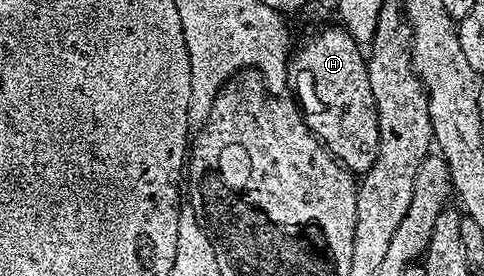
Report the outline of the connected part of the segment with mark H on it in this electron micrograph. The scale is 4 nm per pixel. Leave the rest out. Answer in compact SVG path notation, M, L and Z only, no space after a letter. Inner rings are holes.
M343 26L335 27L322 29L297 52L295 49L286 65L286 72L289 77L292 75L292 88L296 91L294 100L304 115L306 126L342 167L353 174L363 174L370 170L370 166L374 166L374 158L378 158L378 110L374 102L374 90L370 90L368 62L361 45Z

